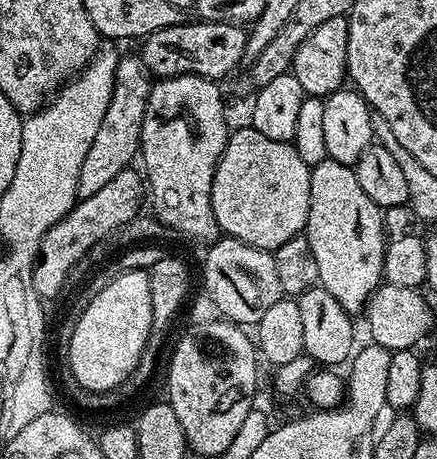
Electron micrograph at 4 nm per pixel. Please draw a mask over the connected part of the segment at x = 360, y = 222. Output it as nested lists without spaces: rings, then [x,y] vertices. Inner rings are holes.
[[[326,159],[312,166],[309,171],[311,191],[309,192],[309,214],[303,230],[307,243],[311,243],[311,252],[315,254],[315,263],[319,266],[319,284],[351,315],[357,315],[368,305],[371,295],[384,278],[384,255],[387,244],[385,225],[381,222],[383,210],[359,187],[357,170],[354,166]]]

